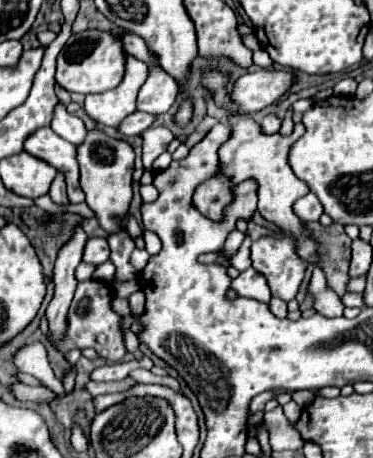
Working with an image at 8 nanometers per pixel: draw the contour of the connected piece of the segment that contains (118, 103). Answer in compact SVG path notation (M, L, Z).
M128 55L126 75L122 83L106 93L86 95L84 111L88 113L90 119L94 119L100 125L118 127L128 115L136 111L136 95L138 89L144 85L146 77L148 77L148 67L142 61Z

